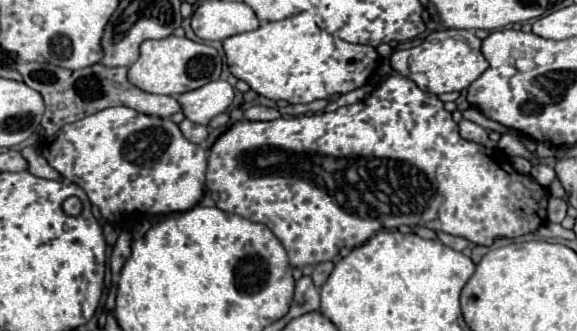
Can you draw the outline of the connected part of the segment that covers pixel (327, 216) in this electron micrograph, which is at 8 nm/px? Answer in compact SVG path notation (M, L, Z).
M402 75L388 77L368 99L340 107L332 113L318 113L318 115L302 115L292 119L274 119L274 121L236 121L226 133L222 133L208 153L208 169L206 169L206 187L210 191L218 191L222 199L218 199L216 207L228 213L238 213L250 221L264 223L284 245L290 263L294 267L304 265L316 265L334 259L334 255L340 253L340 249L358 247L366 243L374 233L380 229L396 229L398 225L424 225L434 231L444 231L450 235L464 237L476 245L492 245L496 237L520 237L524 233L530 233L540 227L540 223L546 219L546 205L548 205L548 193L544 187L534 183L530 175L520 175L514 171L512 163L498 153L496 149L488 151L484 145L478 145L474 141L466 141L458 133L458 125L454 123L452 115L444 109L444 103L434 95L422 91L412 79L406 79Z

